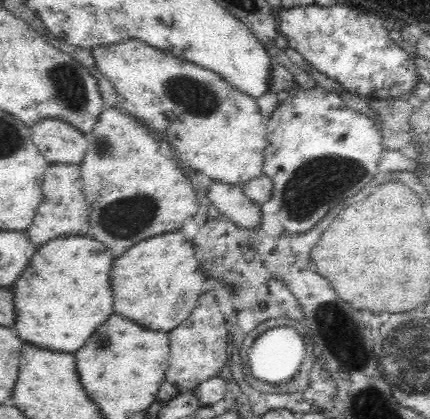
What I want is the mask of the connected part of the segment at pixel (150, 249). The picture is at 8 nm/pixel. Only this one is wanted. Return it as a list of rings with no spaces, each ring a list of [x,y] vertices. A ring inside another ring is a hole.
[[[181,231],[150,237],[128,249],[128,253],[112,265],[114,311],[138,325],[168,333],[190,317],[192,309],[198,305],[204,281],[206,275],[199,256]]]

